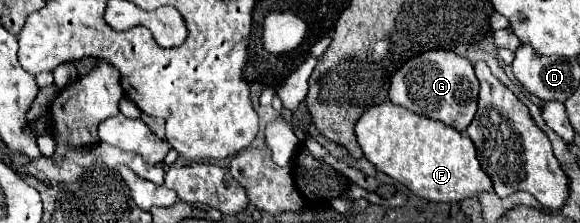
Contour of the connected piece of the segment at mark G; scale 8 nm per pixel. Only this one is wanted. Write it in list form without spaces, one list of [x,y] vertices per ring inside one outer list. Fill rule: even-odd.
[[[445,49],[425,51],[419,57],[407,61],[399,71],[393,73],[389,87],[389,99],[395,105],[429,119],[437,119],[457,131],[465,131],[473,121],[477,111],[477,93],[479,81],[471,61]]]

